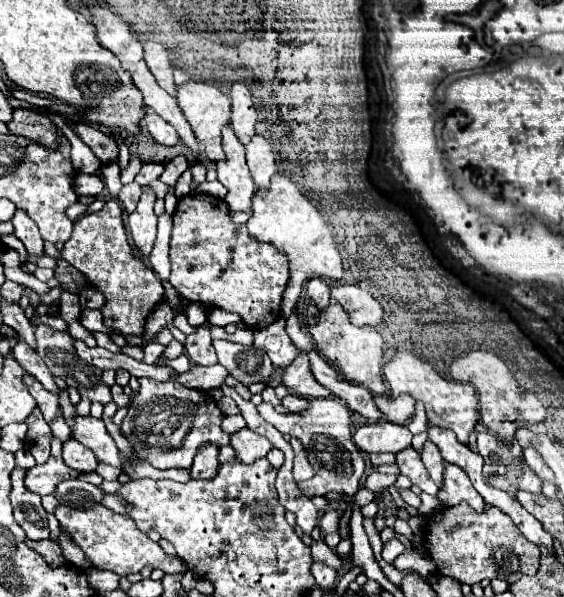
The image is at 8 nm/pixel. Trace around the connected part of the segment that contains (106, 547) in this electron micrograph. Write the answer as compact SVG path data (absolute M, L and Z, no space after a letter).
M94 505L86 511L58 507L54 515L60 521L60 525L70 533L74 543L78 543L82 547L86 557L98 569L114 571L120 577L130 575L130 573L140 573L140 569L146 565L162 569L164 573L184 573L186 571L184 561L180 561L176 557L168 557L158 543L154 543L148 535L144 535L142 531L136 529L136 523L128 515L118 515L110 509L106 509L104 505Z

